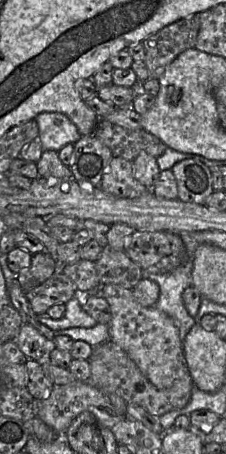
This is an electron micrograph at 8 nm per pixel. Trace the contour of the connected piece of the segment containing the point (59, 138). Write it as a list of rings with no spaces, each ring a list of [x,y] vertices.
[[[44,112],[34,119],[39,128],[39,141],[46,151],[58,152],[67,144],[74,144],[82,135],[77,127],[64,114]]]

